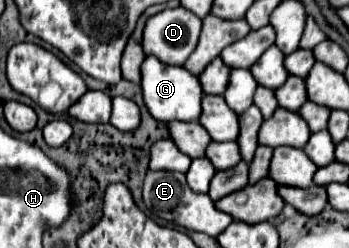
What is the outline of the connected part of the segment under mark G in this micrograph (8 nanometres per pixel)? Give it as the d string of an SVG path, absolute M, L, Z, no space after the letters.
M146 57L142 63L142 93L144 103L150 109L152 117L170 123L170 121L196 121L202 113L202 85L196 75L186 71L184 67L170 67L158 61L158 57Z

